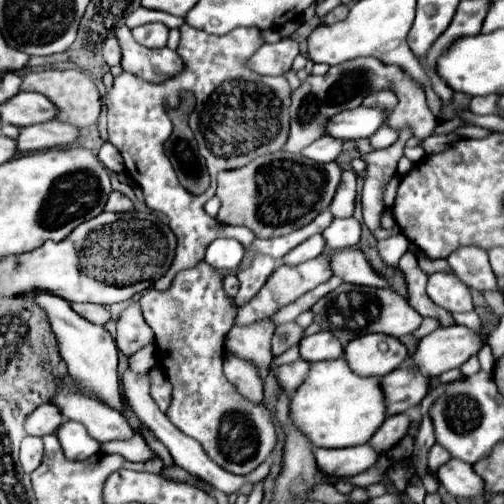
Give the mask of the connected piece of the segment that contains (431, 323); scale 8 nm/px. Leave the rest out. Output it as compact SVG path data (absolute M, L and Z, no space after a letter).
M423 318L421 326L413 332L413 336L415 336L417 340L421 340L423 336L431 334L431 332L433 332L433 330L437 330L437 328L439 328L439 324L435 324L435 320L433 320L433 318Z

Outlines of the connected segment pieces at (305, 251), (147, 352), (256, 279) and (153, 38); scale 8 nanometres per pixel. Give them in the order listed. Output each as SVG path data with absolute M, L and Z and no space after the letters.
M315 234L315 236L311 236L309 240L305 240L303 244L299 244L297 248L293 248L281 262L295 266L295 264L307 262L307 260L319 256L323 250L325 250L325 240L323 240L321 234Z
M147 346L147 348L141 348L139 352L135 352L131 358L129 358L129 370L131 372L147 372L151 366L155 366L157 360L155 360L155 346Z
M257 254L247 268L239 270L237 276L241 282L241 288L239 288L239 294L235 296L237 304L243 304L251 296L255 296L273 270L275 270L275 264L273 264L271 256L265 256L265 254Z
M143 24L139 28L131 30L135 40L147 48L163 48L167 44L169 28L165 24Z

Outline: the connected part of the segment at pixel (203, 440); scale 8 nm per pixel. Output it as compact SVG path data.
M199 262L197 266L179 272L167 290L159 292L155 288L149 288L141 296L139 304L143 308L145 322L155 332L159 366L163 368L169 382L173 384L171 404L165 412L167 418L183 434L195 438L215 464L219 464L231 474L239 474L239 476L251 474L273 452L277 444L277 432L275 432L271 410L265 408L263 404L255 404L245 396L241 396L237 388L223 374L223 354L225 354L223 342L237 318L237 304L223 290L223 276L209 264Z

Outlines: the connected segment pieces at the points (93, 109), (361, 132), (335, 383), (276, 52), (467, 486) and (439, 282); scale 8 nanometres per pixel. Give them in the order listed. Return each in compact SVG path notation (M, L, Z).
M45 70L45 72L29 72L23 76L23 84L21 90L29 90L29 92L39 92L45 94L57 108L59 108L59 118L63 122L75 124L77 128L87 128L89 124L93 124L101 112L101 102L99 102L99 92L91 80L91 76L87 76L87 72L81 70Z
M359 106L355 110L345 110L329 118L325 126L325 134L337 140L359 140L369 138L373 132L381 128L385 114L379 108L365 108Z
M343 358L313 362L303 384L291 396L289 418L317 448L349 448L365 444L385 420L379 378L355 376Z
M285 38L285 40L279 40L277 44L263 44L245 62L245 66L263 76L283 76L291 68L293 58L297 54L299 54L297 42L293 42L291 38Z
M453 458L447 464L443 464L437 470L437 478L445 486L445 490L455 498L467 500L467 498L477 498L477 496L485 494L483 492L485 482L479 480L479 476L471 468L471 464L463 462L463 460Z
M429 276L427 294L437 306L451 314L473 310L469 288L457 276Z

